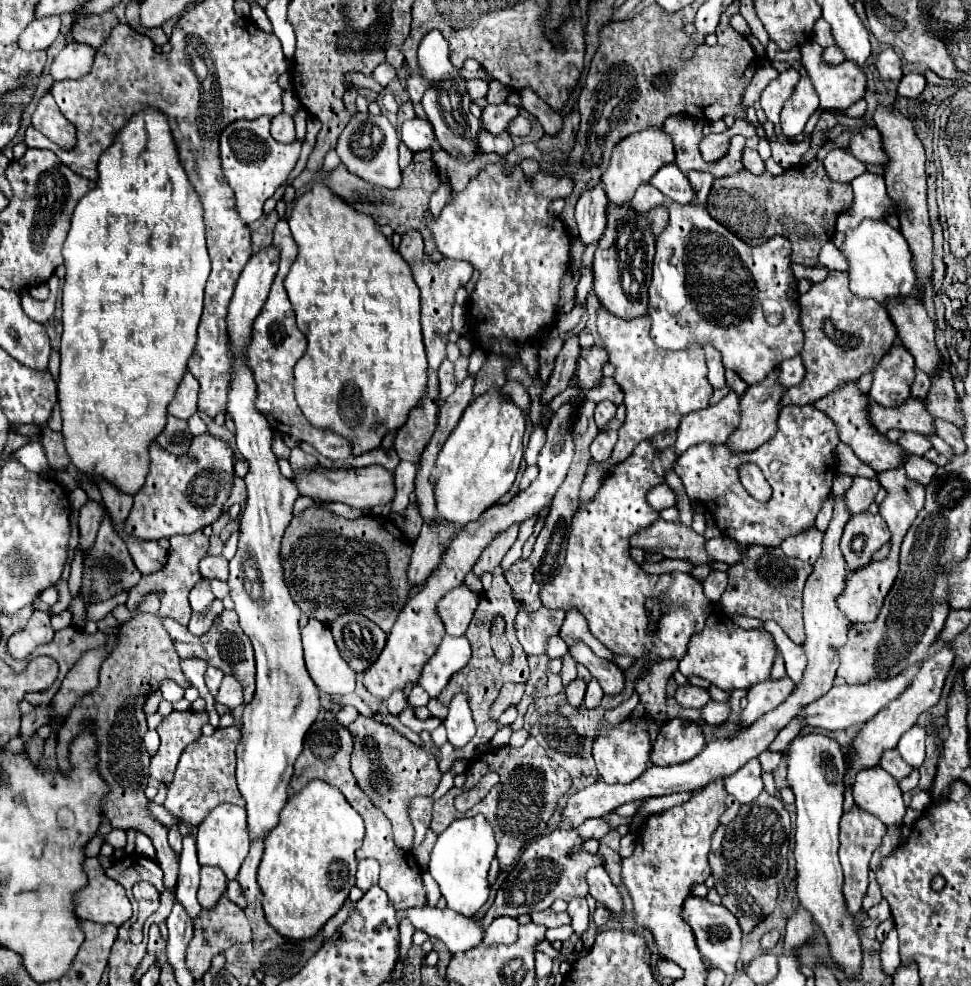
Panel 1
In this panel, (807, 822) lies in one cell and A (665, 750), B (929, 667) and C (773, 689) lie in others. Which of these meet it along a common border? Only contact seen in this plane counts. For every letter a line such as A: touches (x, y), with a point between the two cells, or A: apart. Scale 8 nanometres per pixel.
A: apart
B: touches (845, 773)
C: apart

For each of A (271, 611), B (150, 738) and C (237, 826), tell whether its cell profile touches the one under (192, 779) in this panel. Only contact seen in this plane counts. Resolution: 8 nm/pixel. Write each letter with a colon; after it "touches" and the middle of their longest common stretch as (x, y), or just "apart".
A: touches (235, 768)
B: apart
C: touches (217, 805)

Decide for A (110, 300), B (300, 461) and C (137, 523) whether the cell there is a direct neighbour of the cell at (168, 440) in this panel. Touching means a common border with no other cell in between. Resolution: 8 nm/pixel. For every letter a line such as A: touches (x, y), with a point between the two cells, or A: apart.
A: touches (162, 428)
B: apart
C: touches (172, 451)

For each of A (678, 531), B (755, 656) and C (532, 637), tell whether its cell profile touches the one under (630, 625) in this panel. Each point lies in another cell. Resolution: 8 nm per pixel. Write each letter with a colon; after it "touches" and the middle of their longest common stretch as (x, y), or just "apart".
A: touches (640, 530)
B: touches (696, 633)
C: touches (554, 608)

